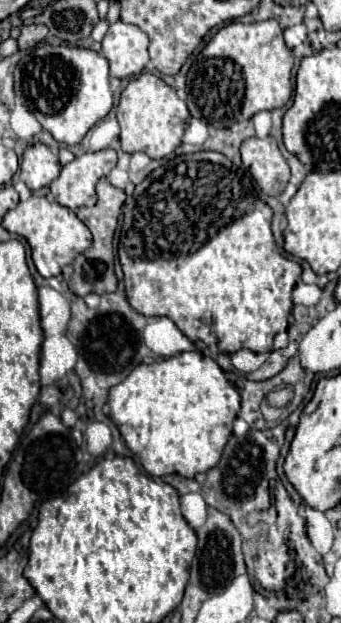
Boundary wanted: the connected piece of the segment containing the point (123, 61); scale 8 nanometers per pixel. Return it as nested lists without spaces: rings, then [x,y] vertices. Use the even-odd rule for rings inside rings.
[[[118,20],[110,24],[102,40],[102,56],[110,62],[110,76],[138,78],[150,60],[148,36],[138,26]]]

